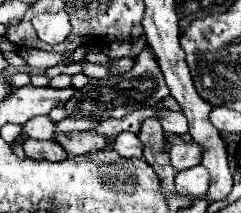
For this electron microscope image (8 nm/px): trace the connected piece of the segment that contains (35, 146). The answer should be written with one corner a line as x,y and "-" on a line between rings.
25,140
23,150
25,150
25,156
29,156
31,160
59,162
67,158
67,152
55,140

